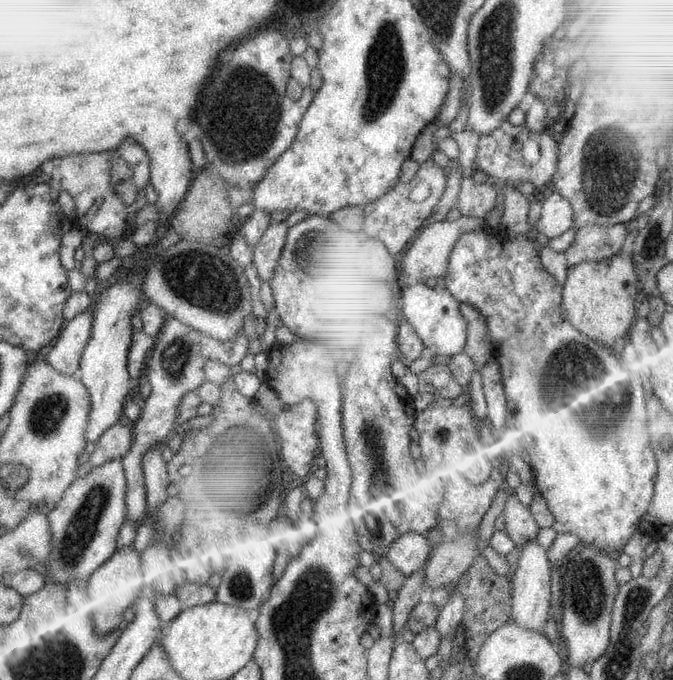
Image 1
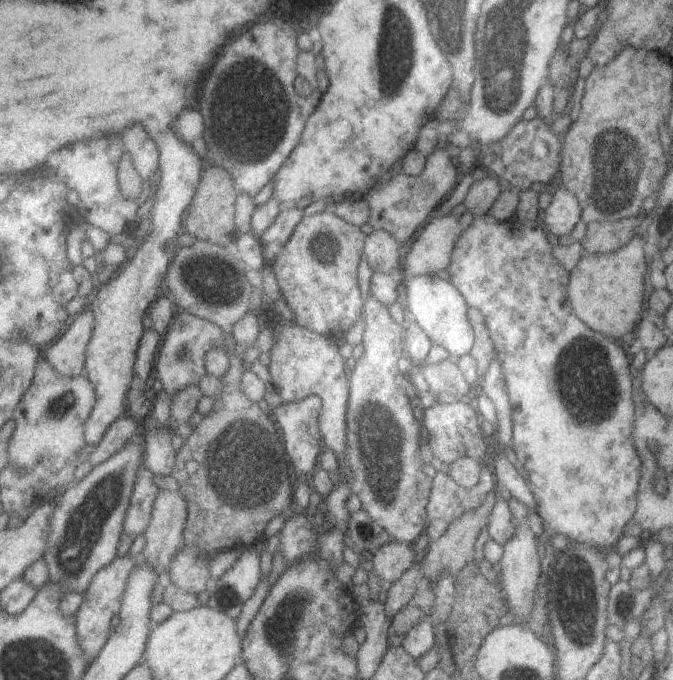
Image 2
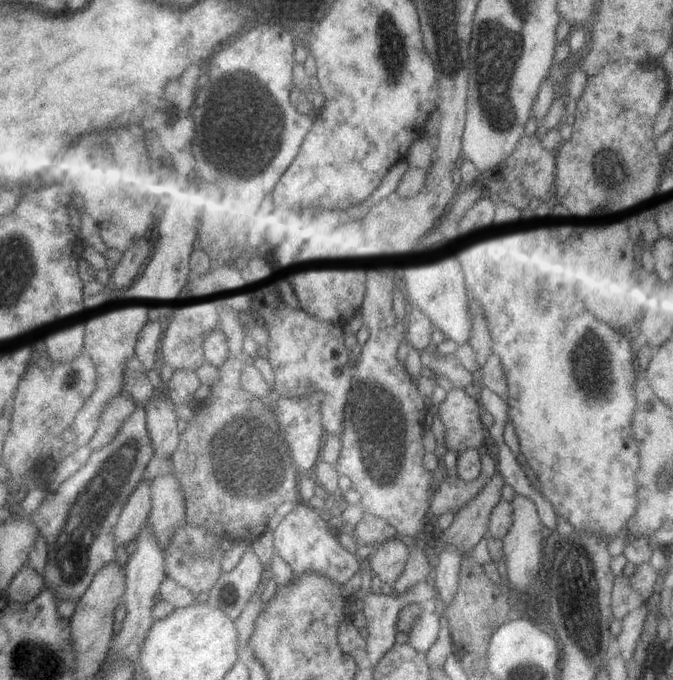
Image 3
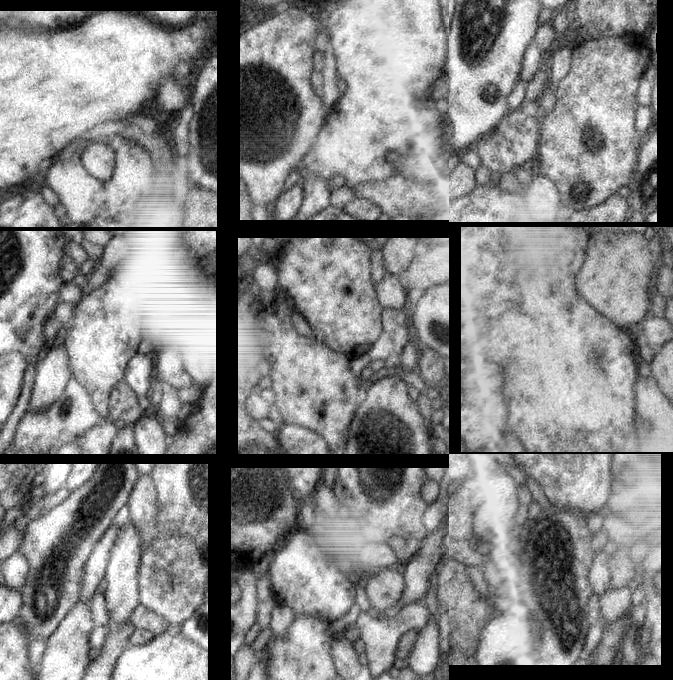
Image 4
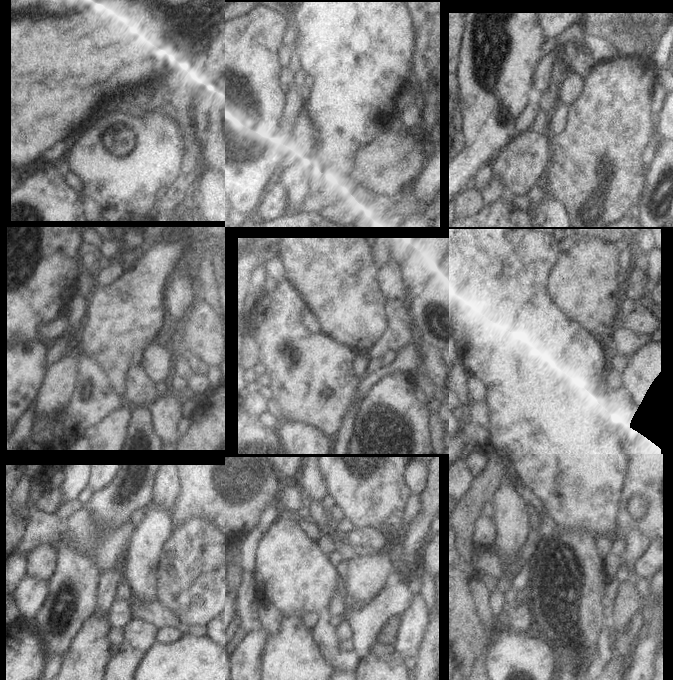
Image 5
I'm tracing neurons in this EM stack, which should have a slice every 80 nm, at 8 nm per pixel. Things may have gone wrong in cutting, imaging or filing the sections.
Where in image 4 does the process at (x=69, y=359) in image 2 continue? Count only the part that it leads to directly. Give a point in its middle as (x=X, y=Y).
(x=52, y=371)

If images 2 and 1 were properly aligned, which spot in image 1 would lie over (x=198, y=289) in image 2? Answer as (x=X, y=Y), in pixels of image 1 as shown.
(x=189, y=293)

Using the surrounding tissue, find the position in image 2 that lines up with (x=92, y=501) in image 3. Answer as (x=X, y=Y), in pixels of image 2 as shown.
(x=88, y=513)

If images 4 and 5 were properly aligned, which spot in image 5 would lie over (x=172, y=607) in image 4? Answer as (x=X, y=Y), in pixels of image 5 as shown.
(x=198, y=604)

